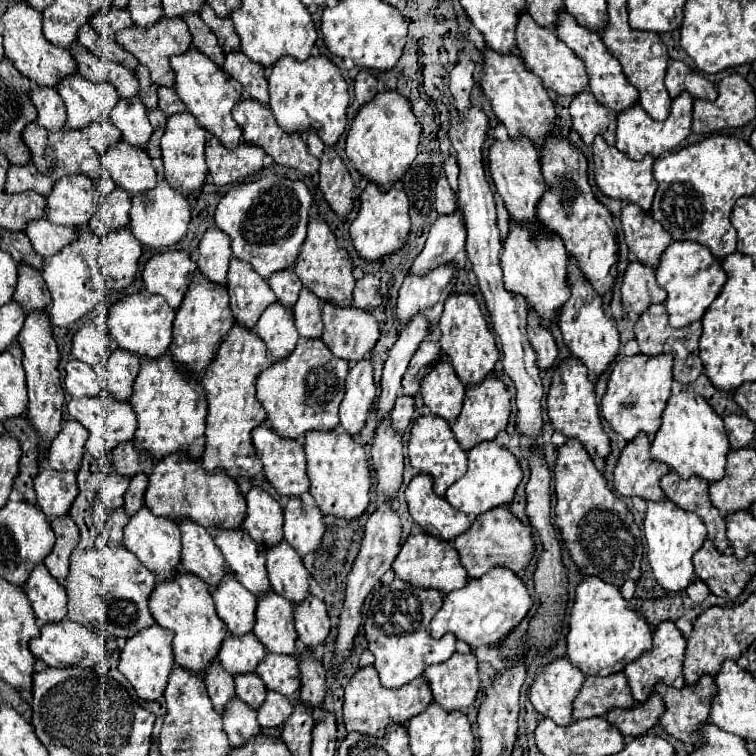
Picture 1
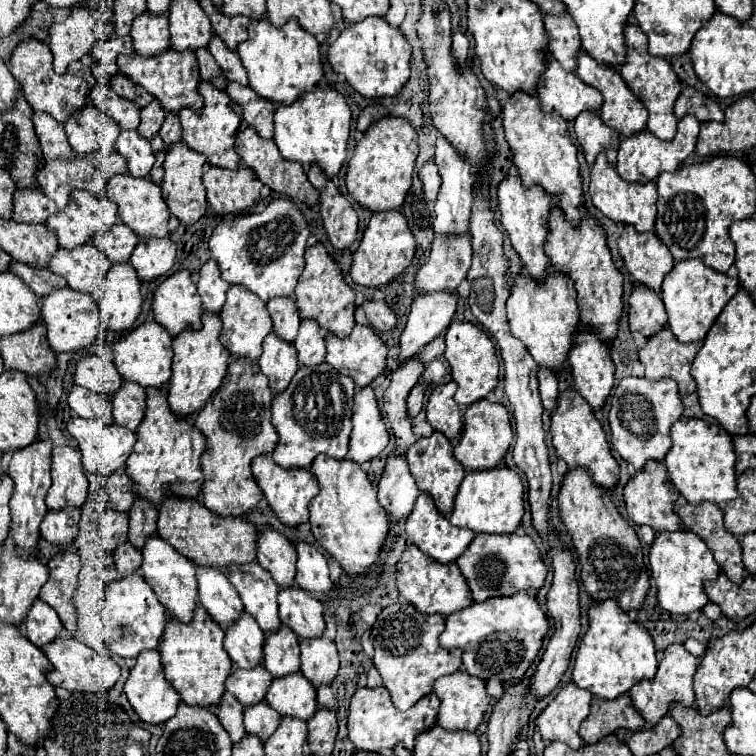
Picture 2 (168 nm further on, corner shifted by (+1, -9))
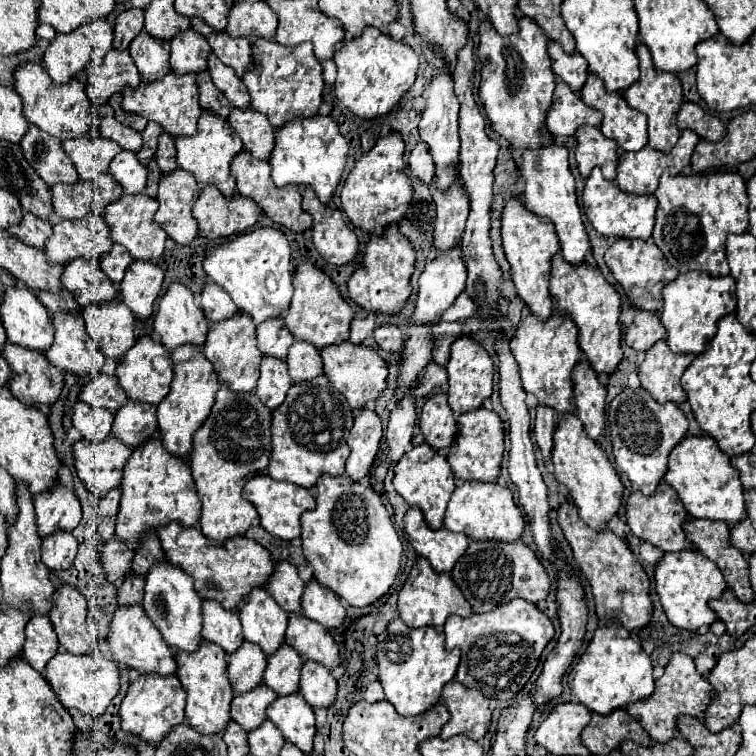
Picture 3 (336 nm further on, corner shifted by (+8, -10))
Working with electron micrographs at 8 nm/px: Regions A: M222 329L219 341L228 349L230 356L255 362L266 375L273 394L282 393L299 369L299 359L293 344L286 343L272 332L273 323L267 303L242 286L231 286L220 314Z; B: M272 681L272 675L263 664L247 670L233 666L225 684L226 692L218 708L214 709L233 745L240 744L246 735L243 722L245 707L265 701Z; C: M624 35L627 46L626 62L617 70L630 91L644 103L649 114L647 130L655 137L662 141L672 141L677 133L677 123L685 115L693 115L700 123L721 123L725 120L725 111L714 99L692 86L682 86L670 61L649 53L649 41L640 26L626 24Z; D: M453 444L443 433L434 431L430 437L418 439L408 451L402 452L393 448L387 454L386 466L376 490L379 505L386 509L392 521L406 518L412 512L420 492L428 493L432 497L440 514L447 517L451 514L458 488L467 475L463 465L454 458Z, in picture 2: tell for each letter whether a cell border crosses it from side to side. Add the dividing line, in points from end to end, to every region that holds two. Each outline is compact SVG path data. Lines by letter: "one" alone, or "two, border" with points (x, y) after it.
A: two, border (271, 332), (263, 339), (262, 351), (256, 363)
B: two, border (226, 692), (229, 692), (244, 707)
C: two, border (682, 86), (675, 98), (673, 107), (674, 115), (678, 120)
D: two, border (405, 452), (404, 456), (409, 473), (413, 477), (415, 485), (421, 491)

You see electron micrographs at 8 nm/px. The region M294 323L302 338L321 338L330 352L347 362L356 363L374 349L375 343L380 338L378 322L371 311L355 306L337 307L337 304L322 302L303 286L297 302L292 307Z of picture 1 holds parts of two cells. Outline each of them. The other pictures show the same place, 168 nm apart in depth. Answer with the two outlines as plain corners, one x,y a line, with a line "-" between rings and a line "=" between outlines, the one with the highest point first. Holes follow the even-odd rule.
303,286
297,302
292,307
294,323
302,338
320,338
324,324
322,322
322,301
=
326,302
322,303
321,311
324,328
320,338
329,347
330,352
338,358
347,360
350,364
368,357
380,338
380,328
371,311
355,306
337,307
337,304

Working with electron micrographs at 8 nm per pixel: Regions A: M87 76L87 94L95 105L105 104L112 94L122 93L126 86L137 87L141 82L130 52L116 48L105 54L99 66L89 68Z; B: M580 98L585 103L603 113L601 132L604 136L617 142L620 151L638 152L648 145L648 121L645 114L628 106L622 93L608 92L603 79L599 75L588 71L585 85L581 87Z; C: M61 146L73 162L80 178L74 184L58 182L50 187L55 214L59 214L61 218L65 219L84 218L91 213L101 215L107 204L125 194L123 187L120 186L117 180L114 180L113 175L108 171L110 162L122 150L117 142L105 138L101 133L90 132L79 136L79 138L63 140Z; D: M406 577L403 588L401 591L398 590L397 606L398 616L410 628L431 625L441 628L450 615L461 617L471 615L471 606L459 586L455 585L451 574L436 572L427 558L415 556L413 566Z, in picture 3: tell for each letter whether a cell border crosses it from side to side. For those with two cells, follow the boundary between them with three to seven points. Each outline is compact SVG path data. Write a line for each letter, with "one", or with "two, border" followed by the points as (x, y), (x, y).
A: one
B: one
C: two, border (107, 171), (91, 180), (80, 178)
D: one

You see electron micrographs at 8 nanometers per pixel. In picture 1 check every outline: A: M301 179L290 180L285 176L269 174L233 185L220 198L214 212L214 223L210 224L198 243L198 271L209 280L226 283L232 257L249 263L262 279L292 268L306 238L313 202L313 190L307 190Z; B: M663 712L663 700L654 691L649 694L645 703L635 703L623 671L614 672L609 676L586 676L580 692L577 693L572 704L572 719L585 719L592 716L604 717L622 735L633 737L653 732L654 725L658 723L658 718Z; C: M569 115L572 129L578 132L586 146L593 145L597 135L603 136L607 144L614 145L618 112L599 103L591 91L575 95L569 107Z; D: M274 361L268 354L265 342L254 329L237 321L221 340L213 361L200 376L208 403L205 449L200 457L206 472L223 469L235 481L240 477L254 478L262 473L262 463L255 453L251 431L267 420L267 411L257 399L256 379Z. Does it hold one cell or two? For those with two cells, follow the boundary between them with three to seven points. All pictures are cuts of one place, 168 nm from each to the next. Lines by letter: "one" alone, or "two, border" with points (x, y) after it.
A: two, border (214, 222), (228, 236), (232, 256)
B: two, border (636, 703), (630, 707), (612, 707), (604, 716)
C: one
D: one

